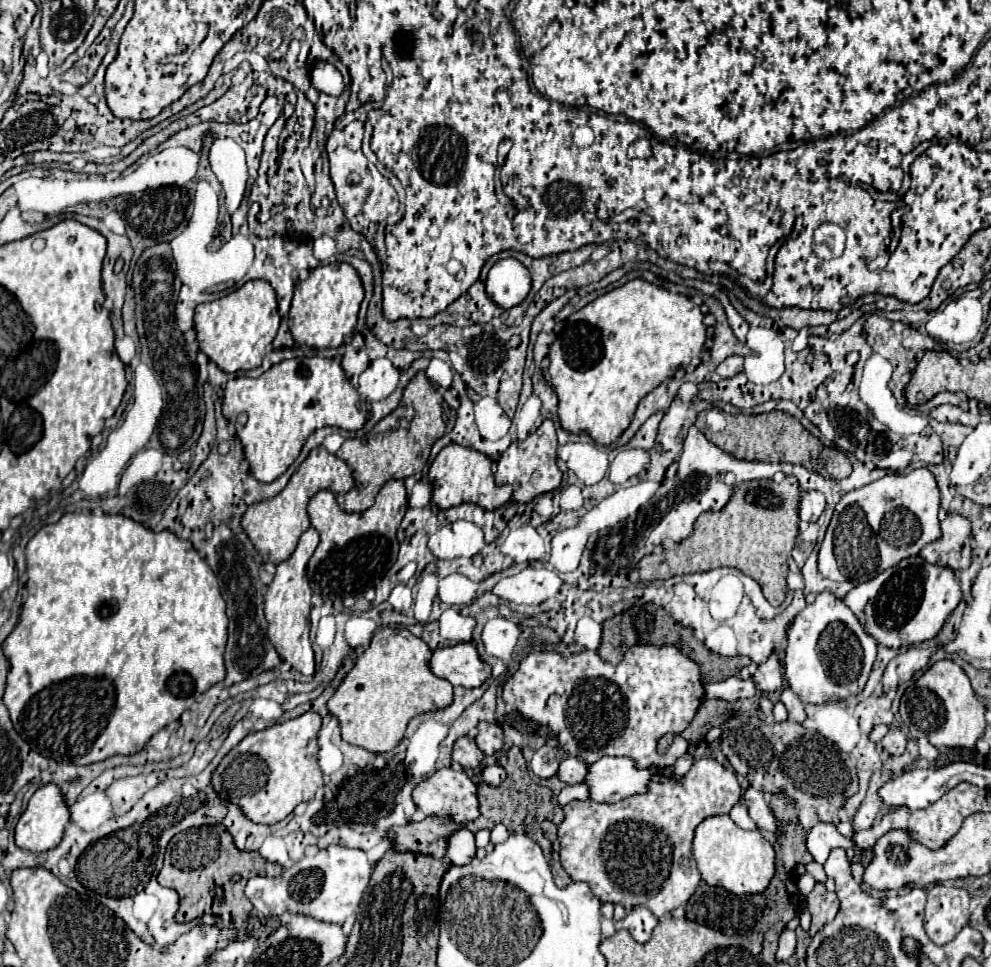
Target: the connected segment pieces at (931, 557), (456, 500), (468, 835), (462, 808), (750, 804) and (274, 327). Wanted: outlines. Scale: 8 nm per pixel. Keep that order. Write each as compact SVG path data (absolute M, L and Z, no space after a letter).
M960 514L942 518L942 536L920 550L920 556L938 566L962 570L970 566L970 530L972 522Z
M448 444L432 462L428 480L432 484L432 504L436 504L440 510L448 510L452 506L474 502L484 510L496 510L502 504L510 502L512 498L512 486L502 484L498 486L494 482L492 474L492 460L486 454L480 454L472 448L460 446L460 444Z
M466 828L458 830L458 840L450 840L448 842L448 852L446 856L450 858L450 862L454 866L464 866L470 864L472 858L476 854L476 846L474 846L474 834Z
M452 766L436 770L432 776L422 780L414 788L412 798L418 810L424 812L426 816L452 816L456 822L468 822L468 820L476 820L480 814L478 798L476 798L476 784L462 770L452 770Z
M748 788L744 792L744 804L748 808L748 814L752 814L752 820L758 824L760 830L778 834L780 832L780 820L770 810L770 804L764 798L764 792L756 788Z
M250 280L242 288L230 292L224 298L200 304L194 314L194 328L198 334L198 342L202 352L218 364L220 370L224 372L238 372L238 370L252 370L262 364L262 358L266 354L266 348L272 344L280 324L280 314L278 314L278 302L276 302L276 292L274 288L264 282L264 280Z

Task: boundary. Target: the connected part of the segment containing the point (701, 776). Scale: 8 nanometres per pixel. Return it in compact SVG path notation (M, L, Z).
M698 758L684 782L656 782L648 794L624 798L614 804L596 800L572 800L564 806L564 822L558 826L560 862L572 880L586 882L600 902L624 904L626 910L646 906L654 916L664 916L674 908L686 904L696 892L702 876L692 854L692 840L696 826L718 814L728 814L732 806L742 800L742 788L734 770L724 768L716 758Z

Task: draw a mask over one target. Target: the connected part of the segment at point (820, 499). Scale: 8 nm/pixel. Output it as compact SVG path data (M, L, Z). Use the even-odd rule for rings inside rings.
M816 490L804 492L800 498L800 520L816 522L820 518L820 514L824 512L824 506L826 506L826 500L820 492L816 492Z

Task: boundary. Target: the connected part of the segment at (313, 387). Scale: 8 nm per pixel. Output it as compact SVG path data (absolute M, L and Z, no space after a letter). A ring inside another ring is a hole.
M320 356L282 360L260 378L236 376L228 380L222 410L236 428L252 476L260 482L272 482L282 476L314 430L322 426L360 430L368 418L366 402L350 384L342 366L334 358Z

